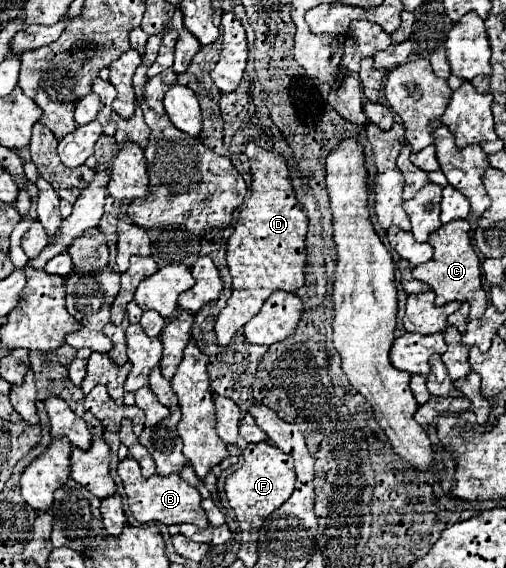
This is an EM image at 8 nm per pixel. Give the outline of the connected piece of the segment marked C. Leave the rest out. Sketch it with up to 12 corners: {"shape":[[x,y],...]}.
{"shape":[[465,219],[441,225],[435,255],[413,277],[435,305],[467,301],[481,319],[487,297]]}

